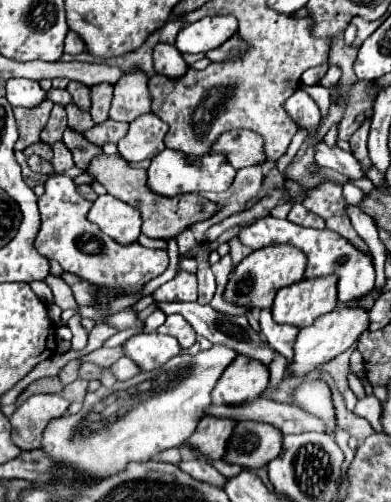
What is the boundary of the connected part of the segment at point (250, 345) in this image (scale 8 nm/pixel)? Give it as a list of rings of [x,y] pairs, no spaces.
[[[175,301],[175,303],[159,303],[159,309],[163,309],[167,315],[171,315],[171,313],[179,313],[179,315],[183,315],[183,317],[191,323],[191,327],[195,329],[197,335],[207,337],[207,339],[209,339],[211,343],[215,343],[215,345],[231,347],[235,353],[245,355],[245,357],[249,357],[249,359],[257,359],[257,361],[261,361],[261,363],[267,365],[267,367],[271,365],[273,357],[277,355],[277,351],[275,351],[269,343],[263,341],[261,333],[255,331],[255,329],[249,325],[247,317],[231,317],[231,315],[223,315],[223,313],[213,311],[209,305],[181,303],[181,301]]]

